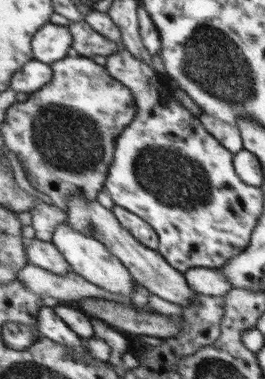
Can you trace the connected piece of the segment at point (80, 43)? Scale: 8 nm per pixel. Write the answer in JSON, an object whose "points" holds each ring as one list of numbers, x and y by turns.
{"points":[[85,20,80,22,70,21,67,26,73,35,73,47,82,57,114,56,121,51,123,43,114,42,99,32,96,32]]}

